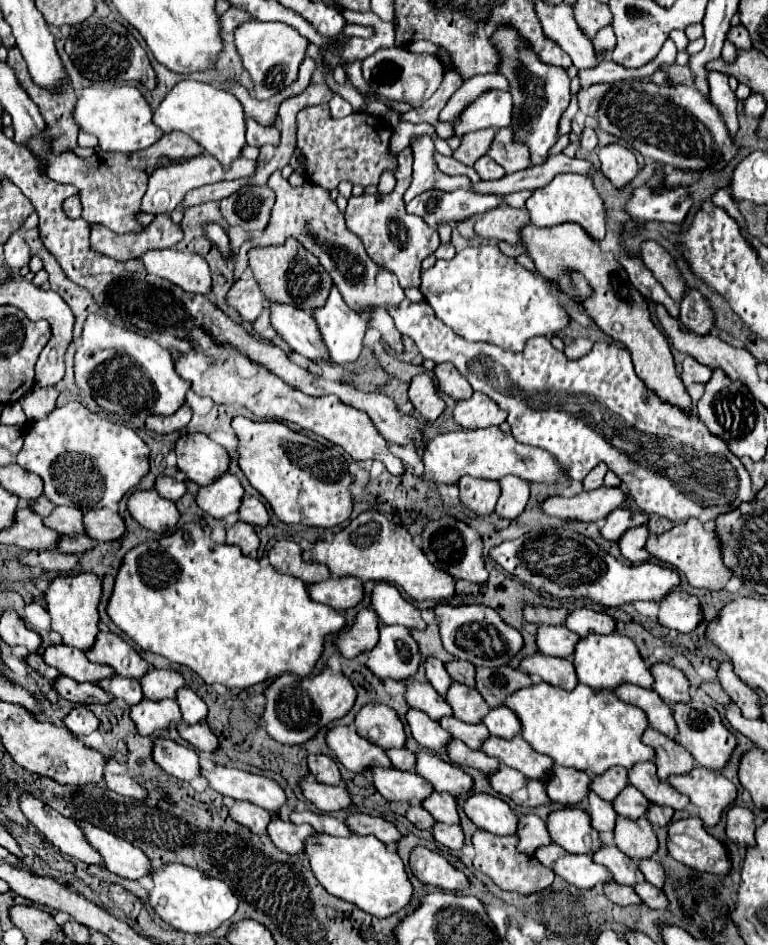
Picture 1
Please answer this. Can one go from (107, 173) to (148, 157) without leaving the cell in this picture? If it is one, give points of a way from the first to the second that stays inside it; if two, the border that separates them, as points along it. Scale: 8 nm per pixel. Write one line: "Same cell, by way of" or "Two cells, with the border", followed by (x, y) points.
Same cell, by way of (128, 168)

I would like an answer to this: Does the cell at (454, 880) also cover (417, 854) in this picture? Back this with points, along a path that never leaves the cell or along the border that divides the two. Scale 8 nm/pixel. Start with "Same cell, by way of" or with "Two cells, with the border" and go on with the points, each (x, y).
Same cell, by way of (442, 867)

